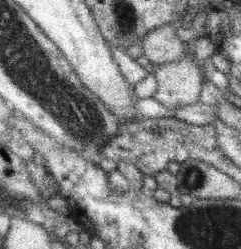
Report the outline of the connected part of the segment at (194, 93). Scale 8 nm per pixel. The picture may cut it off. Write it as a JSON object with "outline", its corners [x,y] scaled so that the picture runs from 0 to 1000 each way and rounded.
{"outline":[[[793,209],[751,245],[647,265],[651,361],[631,386],[693,434],[751,434],[826,410],[846,305]]]}

